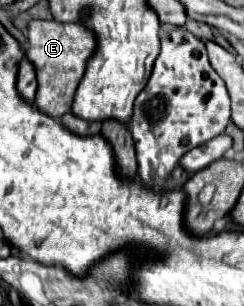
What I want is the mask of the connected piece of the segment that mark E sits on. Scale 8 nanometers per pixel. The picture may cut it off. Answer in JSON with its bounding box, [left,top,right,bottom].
[25,20,97,118]

